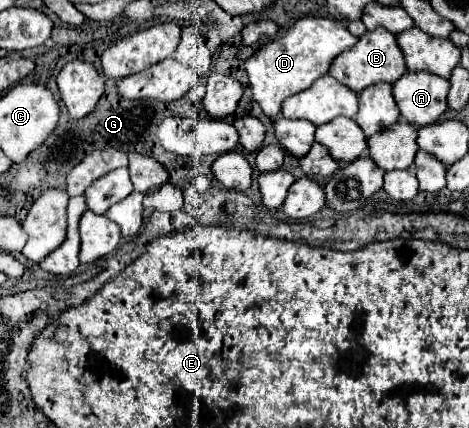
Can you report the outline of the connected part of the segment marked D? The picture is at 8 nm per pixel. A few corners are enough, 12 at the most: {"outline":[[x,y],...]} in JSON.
{"outline":[[301,18],[247,62],[275,120],[329,74],[357,38],[333,18]]}

